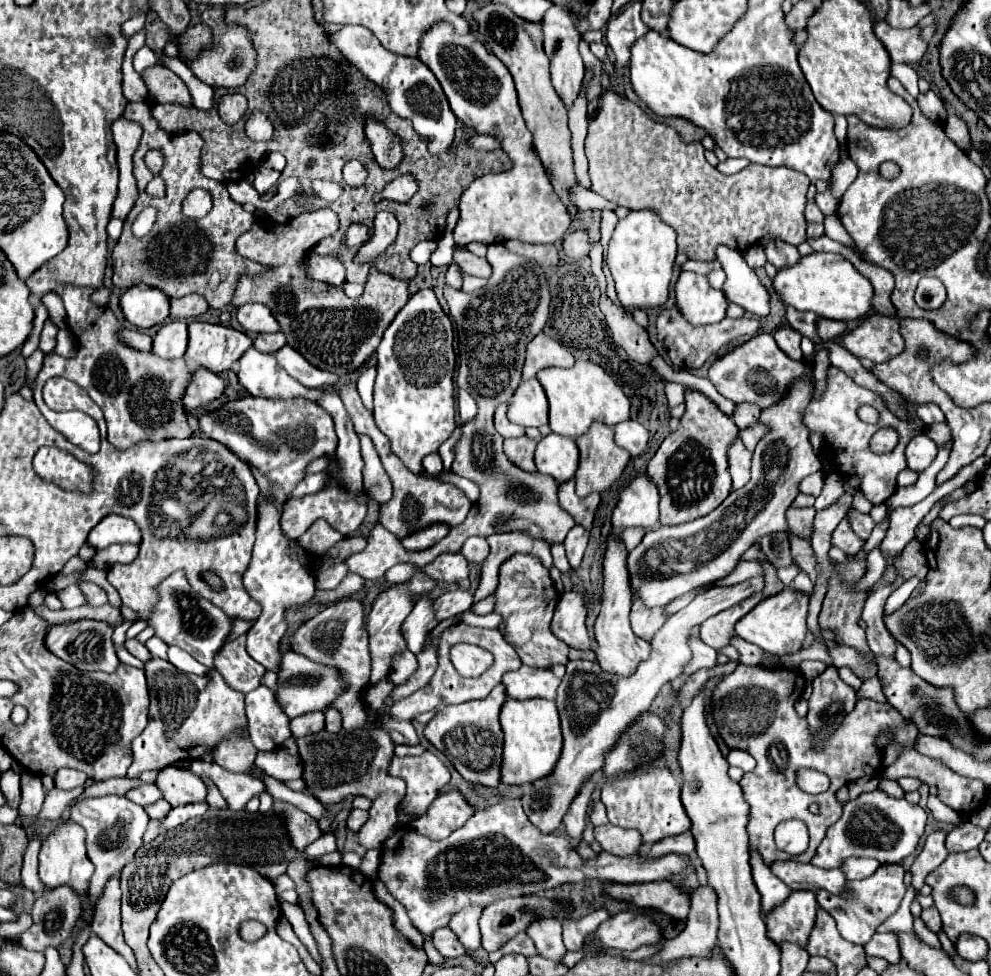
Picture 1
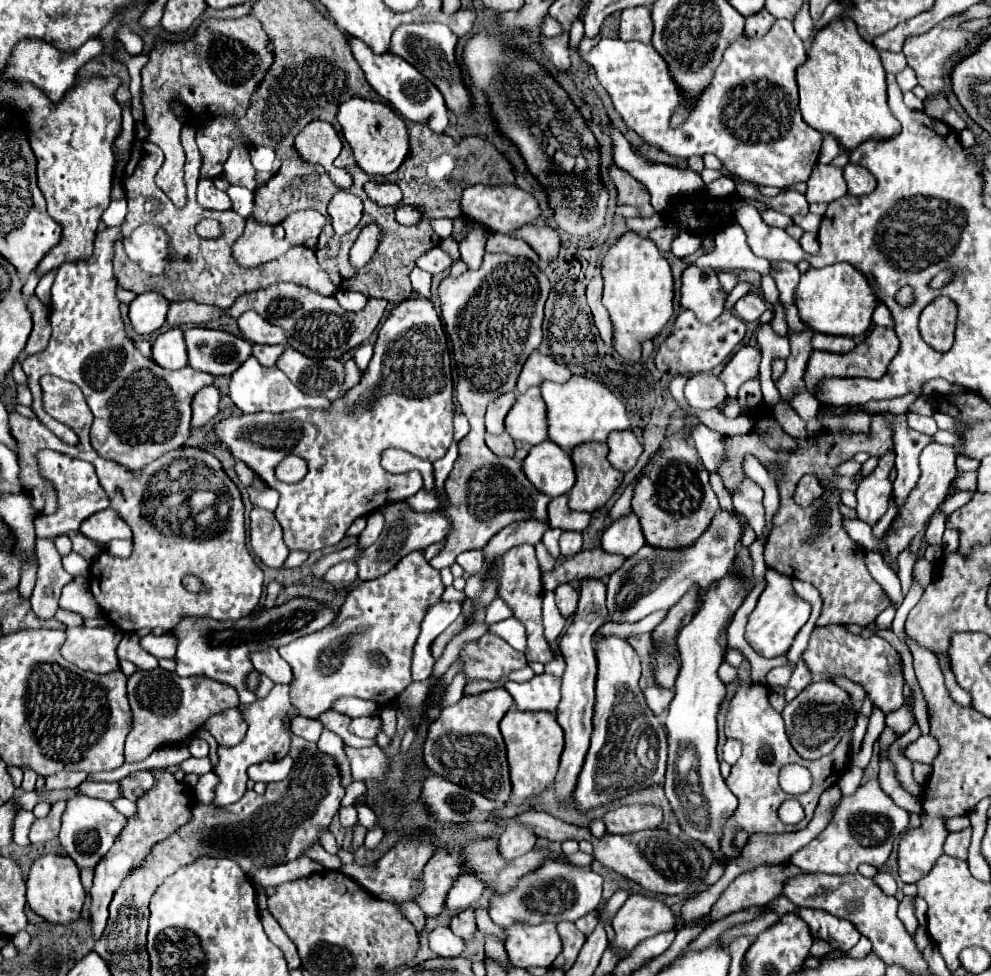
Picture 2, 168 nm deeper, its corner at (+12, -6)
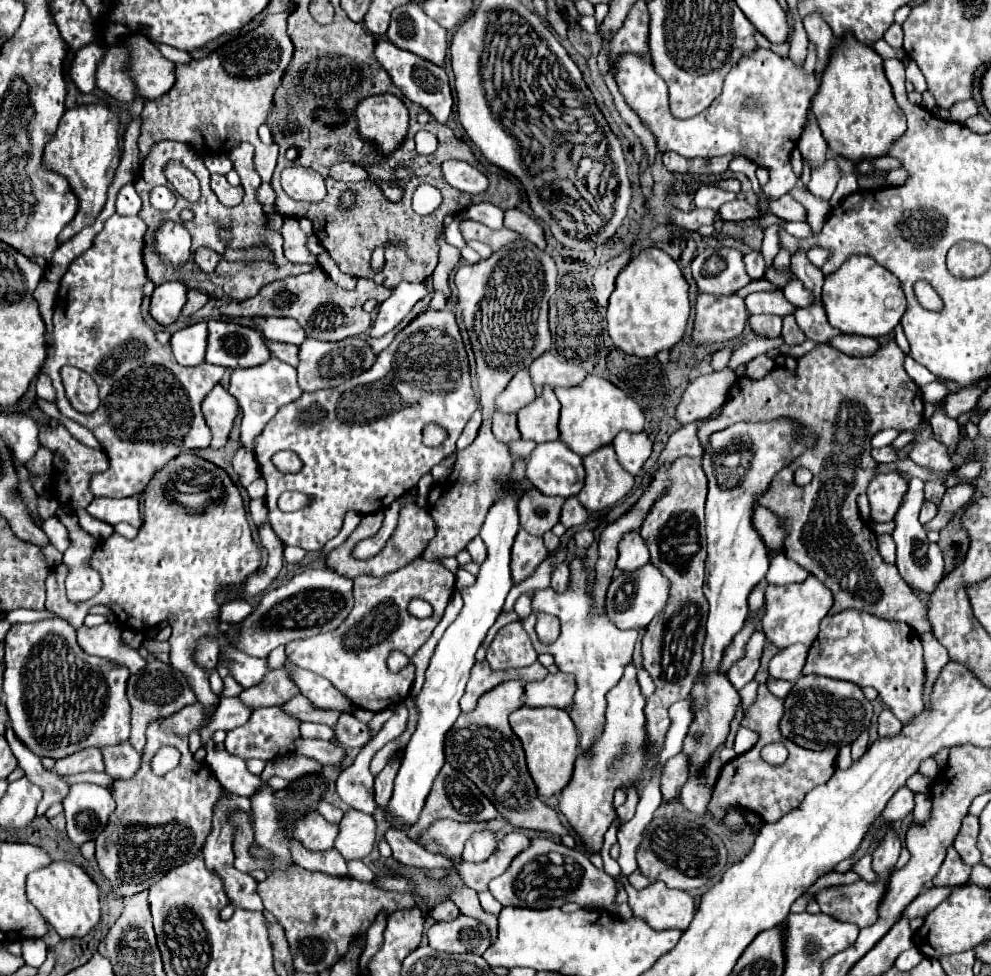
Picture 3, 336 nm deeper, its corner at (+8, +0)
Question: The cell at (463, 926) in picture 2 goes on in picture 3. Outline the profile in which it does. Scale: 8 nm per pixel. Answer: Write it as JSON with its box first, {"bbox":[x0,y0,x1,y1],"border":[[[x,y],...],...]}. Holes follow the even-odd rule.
{"bbox":[429,902,461,920],"border":[[[441,902],[433,910],[429,910],[429,914],[435,920],[451,920],[451,918],[457,918],[461,912],[459,912],[459,908],[453,902]]]}

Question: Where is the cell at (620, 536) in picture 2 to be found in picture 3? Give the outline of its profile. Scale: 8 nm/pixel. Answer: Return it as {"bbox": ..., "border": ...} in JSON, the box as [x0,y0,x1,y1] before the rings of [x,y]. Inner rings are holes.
{"bbox":[617,534,649,572],"border":[[[623,534],[619,542],[619,558],[617,568],[625,572],[633,572],[649,562],[649,550],[641,538],[641,534]]]}

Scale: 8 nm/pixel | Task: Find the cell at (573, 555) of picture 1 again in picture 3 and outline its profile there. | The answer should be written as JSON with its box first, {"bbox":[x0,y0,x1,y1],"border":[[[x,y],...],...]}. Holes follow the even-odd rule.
{"bbox":[573,528,593,548],"border":[[[585,528],[585,530],[577,530],[573,538],[575,538],[575,544],[577,544],[579,548],[589,548],[591,542],[593,542],[593,532],[591,532],[589,528]]]}

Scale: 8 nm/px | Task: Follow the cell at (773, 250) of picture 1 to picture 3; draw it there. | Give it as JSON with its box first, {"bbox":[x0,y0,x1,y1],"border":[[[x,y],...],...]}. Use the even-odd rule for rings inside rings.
{"bbox":[783,276,813,308],"border":[[[791,276],[791,282],[783,288],[783,294],[785,294],[785,298],[787,298],[793,306],[799,306],[799,308],[801,308],[801,306],[807,306],[807,302],[813,300],[813,294],[803,288],[803,284],[799,282],[799,278],[793,278],[793,276]]]}

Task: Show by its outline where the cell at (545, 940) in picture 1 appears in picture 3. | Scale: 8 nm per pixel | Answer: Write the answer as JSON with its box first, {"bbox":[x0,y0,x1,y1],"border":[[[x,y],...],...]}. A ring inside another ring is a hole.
{"bbox":[489,838,615,910],"border":[[[535,838],[531,840],[531,846],[515,856],[511,866],[499,876],[489,882],[489,892],[499,900],[503,906],[523,906],[531,910],[549,910],[549,908],[561,908],[567,902],[575,902],[581,908],[603,908],[607,910],[613,904],[615,898],[615,882],[603,869],[596,868],[589,862],[587,856],[579,854],[577,850],[571,850],[551,838]]]}

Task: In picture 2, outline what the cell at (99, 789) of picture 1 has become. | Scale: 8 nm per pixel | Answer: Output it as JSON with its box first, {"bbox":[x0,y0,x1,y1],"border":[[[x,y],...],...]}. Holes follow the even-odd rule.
{"bbox":[29,800,65,842],"border":[[[65,800],[55,802],[51,806],[51,812],[47,818],[37,818],[35,824],[31,826],[29,832],[29,840],[31,842],[45,842],[45,840],[53,840],[59,834],[59,826],[61,826],[61,814],[65,810]]]}

